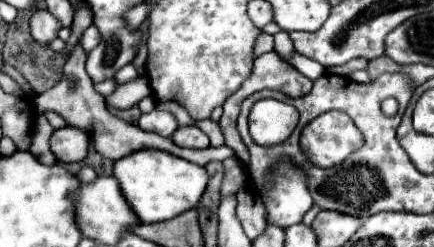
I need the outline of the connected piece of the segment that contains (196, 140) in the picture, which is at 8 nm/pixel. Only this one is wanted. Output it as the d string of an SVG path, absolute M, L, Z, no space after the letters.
M194 125L188 127L178 127L176 133L172 135L172 141L180 147L192 147L192 149L204 149L208 147L208 137Z

